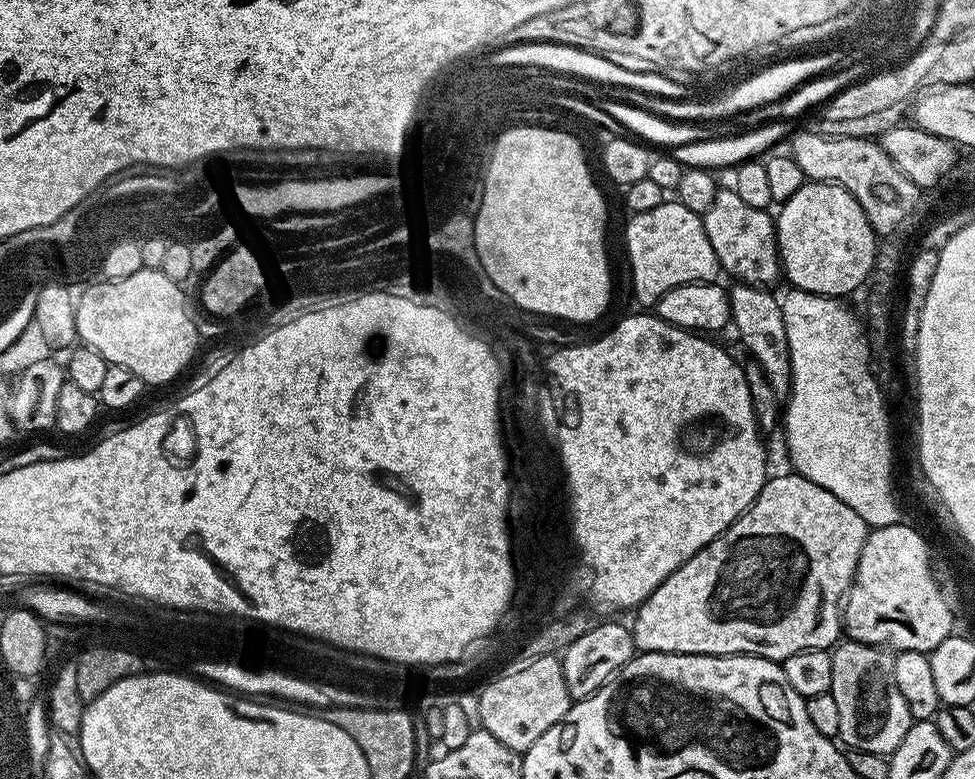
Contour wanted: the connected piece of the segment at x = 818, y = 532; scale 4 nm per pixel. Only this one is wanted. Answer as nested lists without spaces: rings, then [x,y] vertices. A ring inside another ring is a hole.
[[[776,476],[764,481],[758,498],[743,514],[731,524],[714,542],[710,542],[694,558],[690,558],[654,594],[645,598],[644,603],[635,609],[636,621],[631,621],[632,640],[640,652],[677,652],[691,656],[761,656],[767,660],[782,662],[790,658],[790,654],[798,654],[802,650],[811,648],[831,649],[842,636],[842,601],[852,587],[852,580],[856,576],[858,558],[862,554],[862,546],[866,542],[870,531],[868,524],[842,498],[834,498],[830,490],[810,482],[805,476]]]

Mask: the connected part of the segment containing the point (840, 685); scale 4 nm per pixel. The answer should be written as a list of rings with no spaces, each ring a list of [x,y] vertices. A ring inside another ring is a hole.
[[[850,639],[837,643],[831,649],[831,653],[834,662],[831,694],[834,703],[838,705],[839,739],[845,740],[849,749],[870,750],[870,754],[888,756],[902,742],[902,738],[906,738],[906,730],[910,730],[914,722],[910,714],[910,706],[906,698],[902,698],[902,690],[898,690],[892,677],[893,653],[874,644],[859,644],[856,640]]]

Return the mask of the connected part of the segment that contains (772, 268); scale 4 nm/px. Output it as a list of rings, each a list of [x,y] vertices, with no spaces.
[[[724,186],[717,191],[710,210],[702,213],[702,219],[706,238],[710,238],[710,246],[714,246],[714,254],[727,275],[729,272],[737,281],[761,286],[772,286],[781,279],[780,248],[776,245],[776,221],[771,211],[746,206],[731,187]]]

